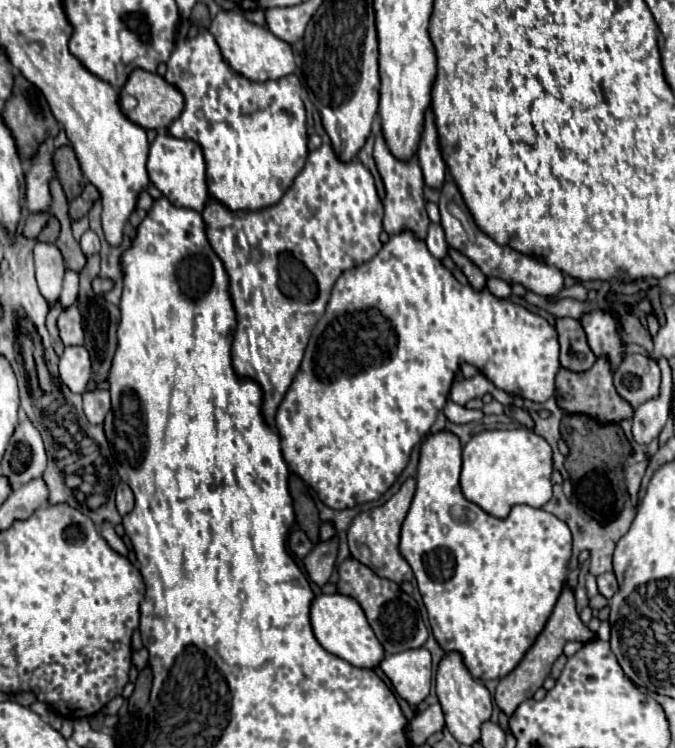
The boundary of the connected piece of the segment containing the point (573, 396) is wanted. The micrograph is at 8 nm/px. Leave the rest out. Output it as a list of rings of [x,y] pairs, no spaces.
[[[599,357],[591,369],[581,373],[561,367],[555,377],[555,397],[557,407],[563,409],[567,415],[587,415],[599,425],[621,423],[623,419],[631,419],[633,415],[633,407],[615,391],[613,375],[609,373],[609,361],[605,357]]]

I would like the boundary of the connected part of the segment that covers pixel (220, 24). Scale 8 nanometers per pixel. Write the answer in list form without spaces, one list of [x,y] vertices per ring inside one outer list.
[[[241,9],[217,13],[209,31],[217,39],[221,53],[227,59],[227,63],[231,65],[231,69],[245,75],[251,81],[279,79],[279,77],[291,75],[295,71],[295,59],[293,59],[291,45],[283,43],[283,39],[275,39],[275,35],[271,35],[269,29],[247,21]]]

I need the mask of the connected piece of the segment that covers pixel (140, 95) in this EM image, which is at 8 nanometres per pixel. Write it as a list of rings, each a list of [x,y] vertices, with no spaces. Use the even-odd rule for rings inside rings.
[[[135,69],[123,87],[125,95],[137,99],[137,107],[125,115],[143,129],[167,129],[183,111],[183,93],[157,73]]]

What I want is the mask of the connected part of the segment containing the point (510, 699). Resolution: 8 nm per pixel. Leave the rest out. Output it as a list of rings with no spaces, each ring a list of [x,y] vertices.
[[[565,587],[563,593],[561,593],[561,597],[559,597],[559,601],[557,601],[557,605],[555,605],[555,609],[553,609],[553,613],[551,613],[551,617],[549,617],[549,621],[547,621],[547,625],[545,625],[545,629],[543,629],[543,633],[535,641],[535,645],[525,653],[523,661],[507,677],[503,677],[499,681],[497,691],[495,691],[495,703],[499,705],[499,709],[507,717],[511,717],[515,713],[515,709],[519,707],[519,703],[523,703],[525,699],[531,699],[533,693],[543,685],[545,677],[551,671],[553,661],[563,653],[563,645],[567,641],[587,643],[593,637],[597,637],[597,635],[593,631],[589,631],[589,627],[583,625],[583,621],[579,619],[577,611],[575,611],[575,595]]]

